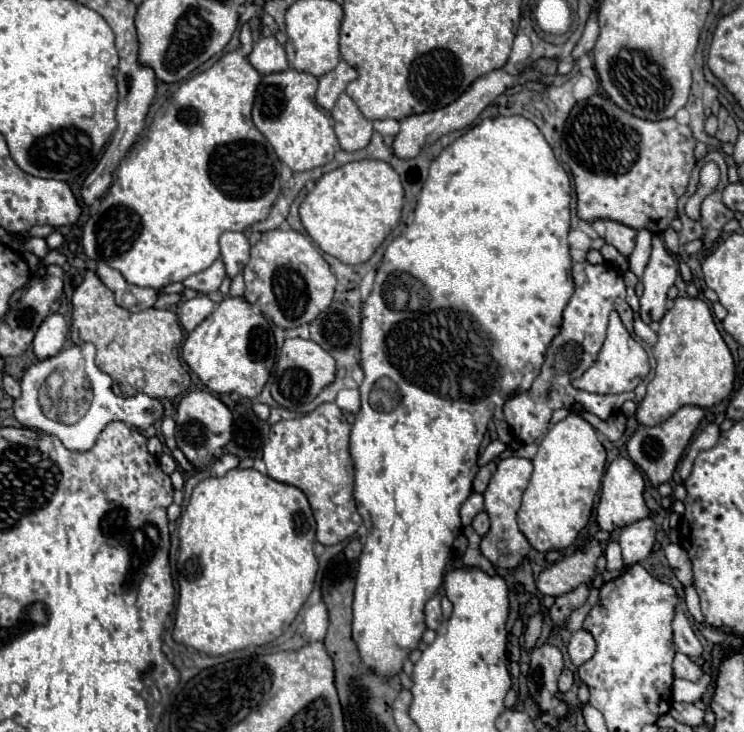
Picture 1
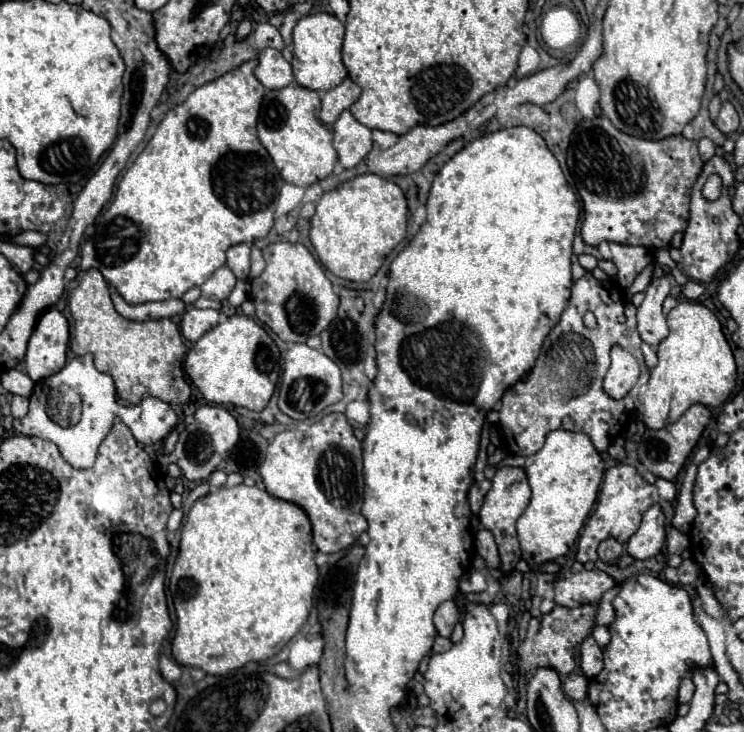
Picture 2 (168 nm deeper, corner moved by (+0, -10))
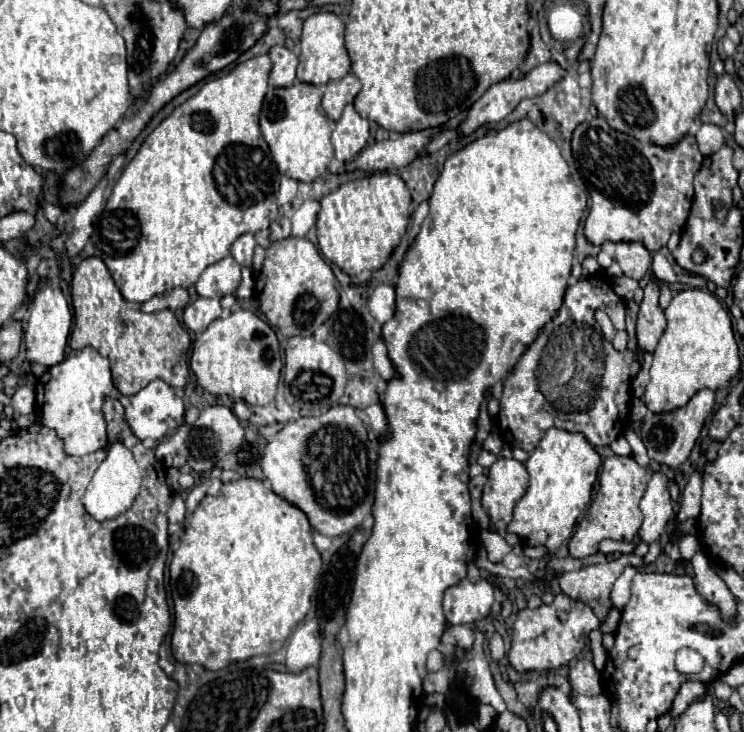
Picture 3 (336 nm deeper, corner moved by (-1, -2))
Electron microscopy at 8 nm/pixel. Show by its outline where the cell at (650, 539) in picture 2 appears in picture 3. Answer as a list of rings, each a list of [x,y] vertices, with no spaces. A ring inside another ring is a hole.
[[[654,472],[646,484],[646,492],[640,500],[640,510],[644,522],[640,528],[640,538],[644,542],[654,542],[666,532],[667,524],[674,515],[672,500],[668,494],[668,478],[664,472]]]

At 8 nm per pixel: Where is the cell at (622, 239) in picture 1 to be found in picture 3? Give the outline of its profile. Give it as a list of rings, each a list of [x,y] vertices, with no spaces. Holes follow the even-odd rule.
[[[618,242],[616,244],[616,262],[620,264],[624,276],[632,280],[640,280],[652,264],[652,254],[644,250],[644,246],[634,242]]]

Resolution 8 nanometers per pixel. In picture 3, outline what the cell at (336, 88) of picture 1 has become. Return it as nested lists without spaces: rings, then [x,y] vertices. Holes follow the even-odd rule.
[[[352,74],[332,80],[324,86],[324,98],[322,98],[322,108],[330,120],[338,120],[342,116],[342,110],[346,104],[352,104],[356,94],[360,92],[360,80]]]

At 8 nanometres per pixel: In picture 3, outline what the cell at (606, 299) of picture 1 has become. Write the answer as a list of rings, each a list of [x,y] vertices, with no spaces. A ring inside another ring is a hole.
[[[580,280],[566,290],[564,304],[520,356],[508,378],[504,380],[504,392],[500,398],[500,428],[507,442],[516,448],[530,452],[530,444],[544,436],[548,428],[560,428],[568,432],[580,432],[592,446],[606,446],[618,438],[616,420],[620,410],[630,400],[630,380],[636,372],[634,356],[626,356],[614,364],[608,372],[608,384],[604,384],[604,360],[606,354],[614,354],[604,340],[600,326],[594,320],[594,312],[608,312],[616,328],[624,328],[624,302],[612,290]]]

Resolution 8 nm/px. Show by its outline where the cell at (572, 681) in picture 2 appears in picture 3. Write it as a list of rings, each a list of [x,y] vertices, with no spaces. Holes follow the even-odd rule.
[[[580,658],[572,668],[570,668],[570,684],[572,690],[578,694],[600,694],[600,674],[594,668],[594,664],[586,658]]]

